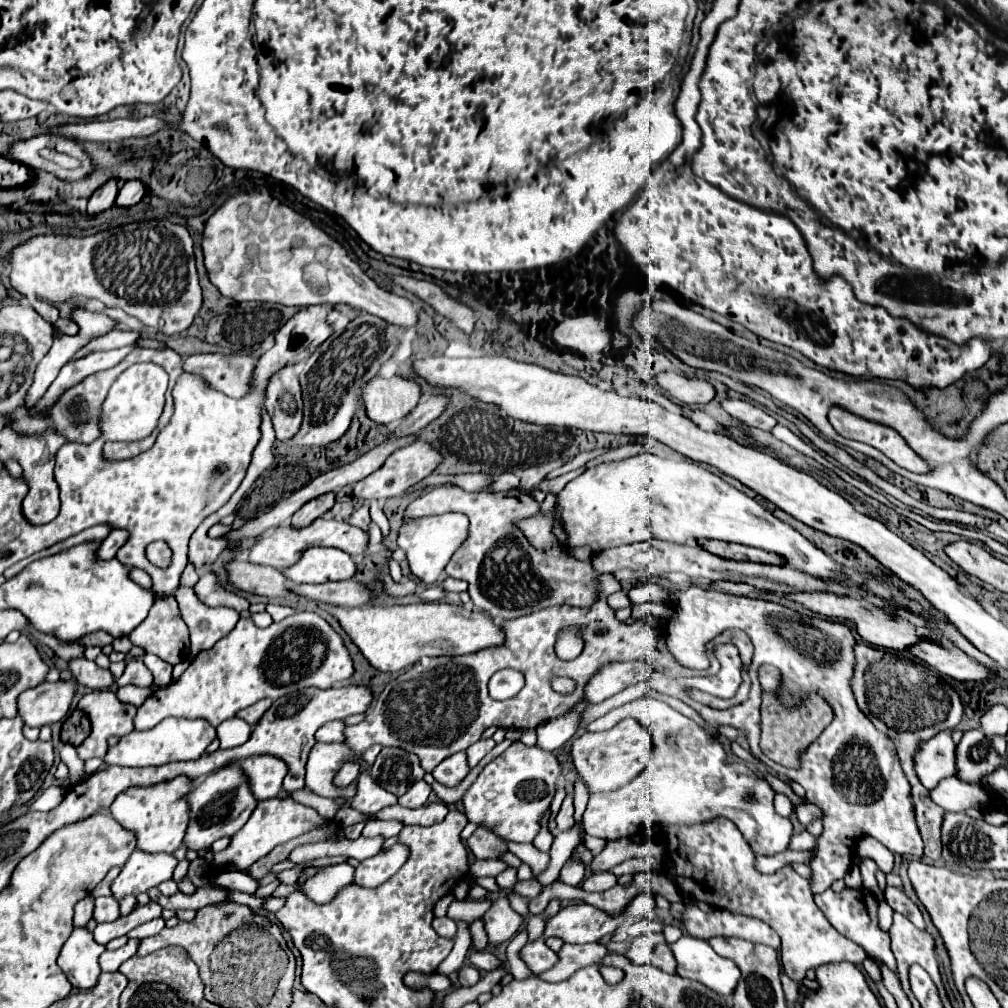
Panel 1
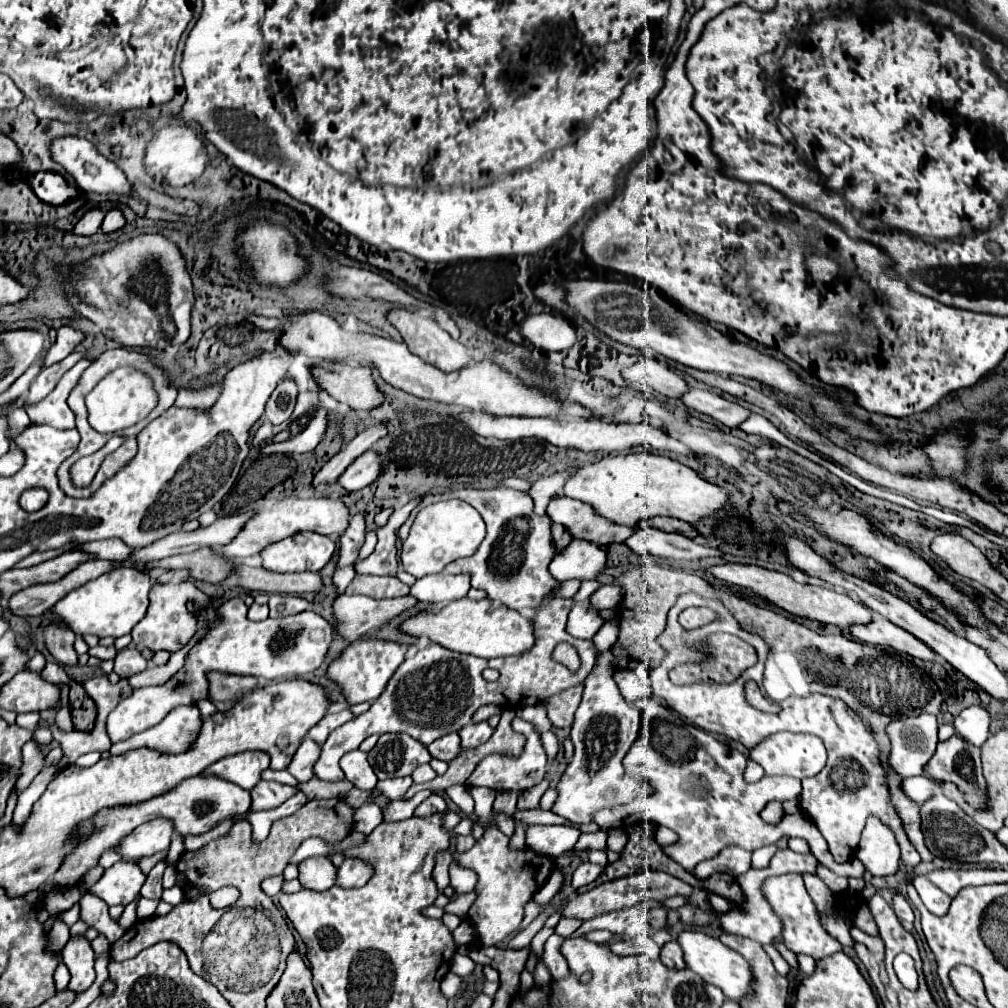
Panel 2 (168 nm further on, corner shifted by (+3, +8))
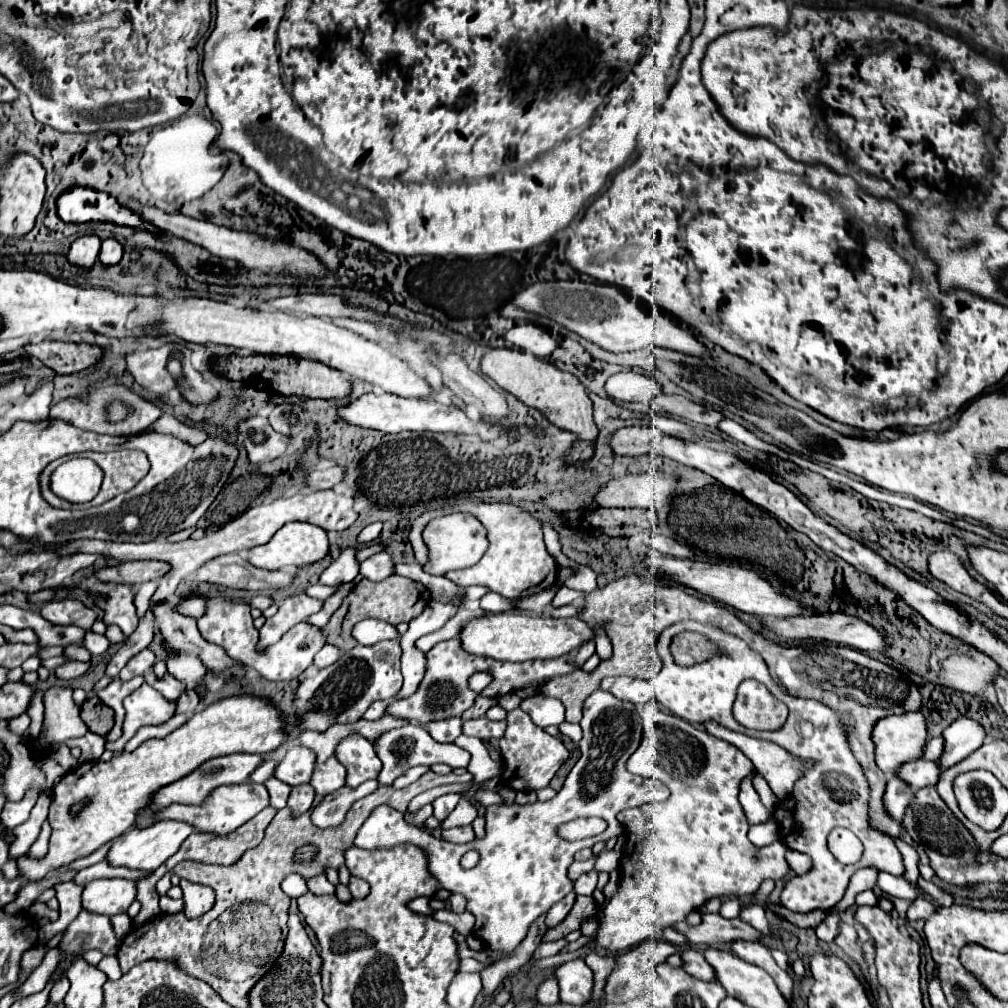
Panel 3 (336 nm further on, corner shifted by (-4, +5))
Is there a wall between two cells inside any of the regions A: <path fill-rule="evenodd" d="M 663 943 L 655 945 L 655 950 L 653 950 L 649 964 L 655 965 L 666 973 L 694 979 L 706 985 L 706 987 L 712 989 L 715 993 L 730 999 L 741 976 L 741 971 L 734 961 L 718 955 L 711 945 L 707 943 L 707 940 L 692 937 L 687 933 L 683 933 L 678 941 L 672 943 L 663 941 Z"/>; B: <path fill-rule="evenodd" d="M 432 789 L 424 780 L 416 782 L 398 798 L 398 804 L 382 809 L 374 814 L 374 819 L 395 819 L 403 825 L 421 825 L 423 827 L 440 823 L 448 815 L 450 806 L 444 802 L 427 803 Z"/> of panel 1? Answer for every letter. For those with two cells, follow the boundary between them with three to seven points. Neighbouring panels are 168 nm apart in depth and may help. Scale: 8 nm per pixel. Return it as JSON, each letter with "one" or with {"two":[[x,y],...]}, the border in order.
{"A":{"two":[[667,943],[675,961],[675,973]]},"B":{"two":[[427,803],[413,808],[398,804]]}}

